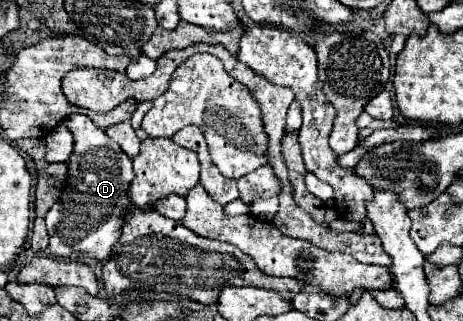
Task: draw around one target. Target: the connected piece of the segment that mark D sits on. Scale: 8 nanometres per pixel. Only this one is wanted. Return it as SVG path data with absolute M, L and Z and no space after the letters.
M70 115L66 117L66 125L74 133L74 153L68 159L68 189L46 215L46 227L50 233L48 249L54 257L62 259L86 255L96 261L106 261L120 237L122 213L132 207L126 197L130 177L134 177L132 159L122 153L120 145L110 141L90 117Z

